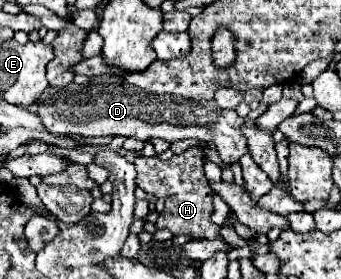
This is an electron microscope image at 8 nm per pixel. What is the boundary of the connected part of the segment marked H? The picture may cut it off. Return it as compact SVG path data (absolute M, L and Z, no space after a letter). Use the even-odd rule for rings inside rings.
M189 148L183 154L175 154L171 160L157 158L135 158L137 186L149 196L165 198L165 210L159 214L157 228L167 228L169 232L189 234L193 238L219 238L219 226L211 222L213 214L213 194L203 174L203 150Z

